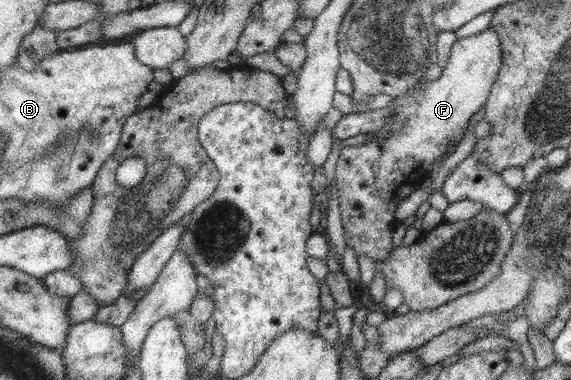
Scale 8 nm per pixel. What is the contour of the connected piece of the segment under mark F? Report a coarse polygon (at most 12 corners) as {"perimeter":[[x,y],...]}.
{"perimeter":[[499,35],[459,38],[439,78],[391,100],[340,149],[346,246],[388,258],[397,205],[459,143],[503,64]]}

